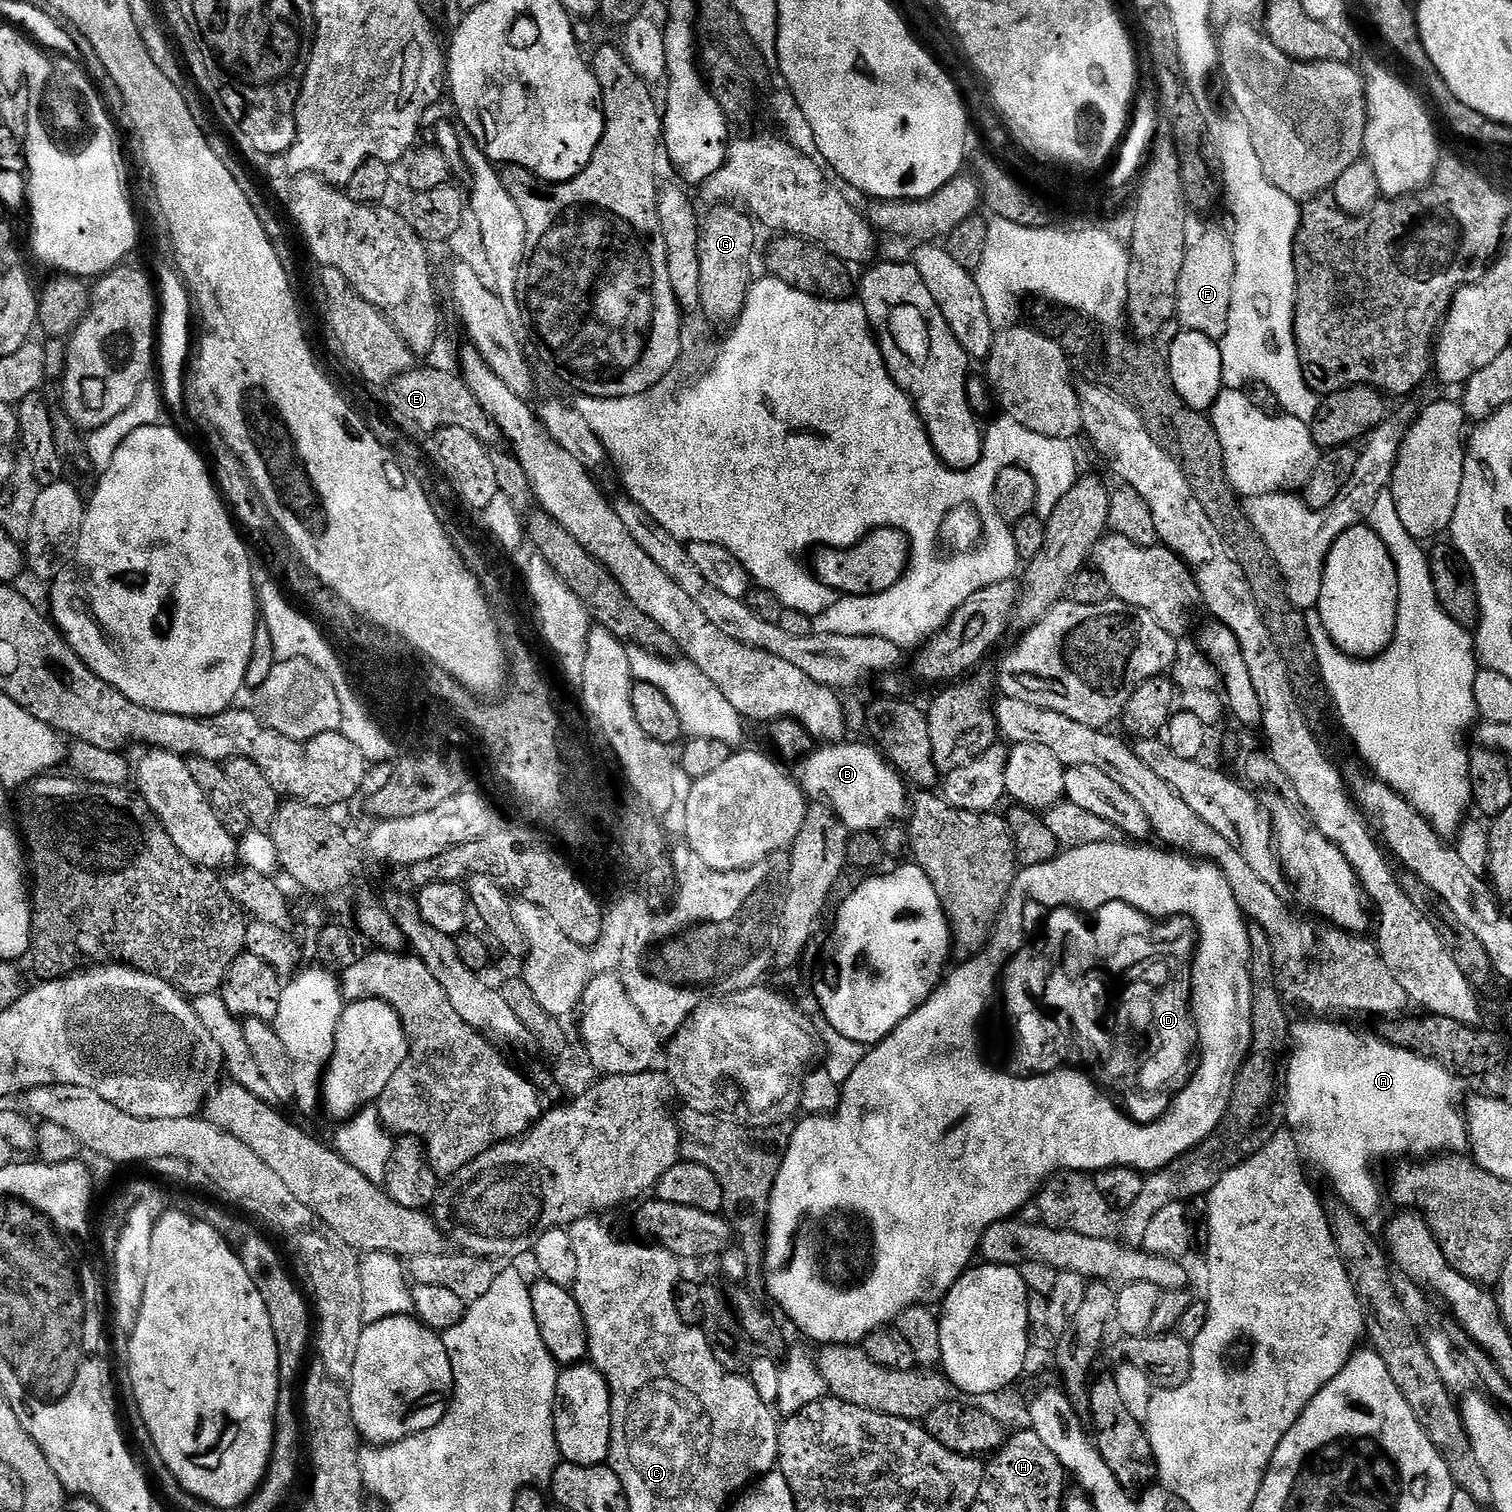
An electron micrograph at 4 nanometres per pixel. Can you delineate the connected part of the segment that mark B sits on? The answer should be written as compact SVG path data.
M832 742L827 746L817 747L803 757L804 769L798 775L799 783L805 793L813 801L829 805L841 824L849 833L876 832L895 820L903 821L910 812L910 792L906 781L887 759L875 747L867 748L864 744L848 744L849 742Z

